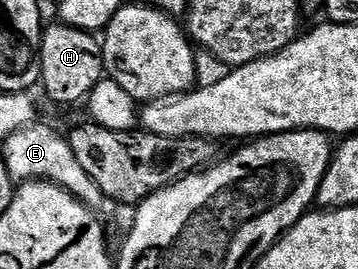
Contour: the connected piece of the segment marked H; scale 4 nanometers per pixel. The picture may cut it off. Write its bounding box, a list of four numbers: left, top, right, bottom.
[38,22,104,104]

